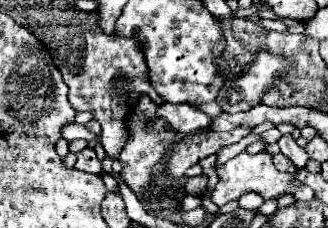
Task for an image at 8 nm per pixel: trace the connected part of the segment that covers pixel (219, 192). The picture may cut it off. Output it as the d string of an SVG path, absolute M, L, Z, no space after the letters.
M242 151L240 155L236 155L234 159L226 161L224 165L220 165L216 169L218 173L218 185L214 187L214 191L210 193L210 201L216 203L218 207L226 205L228 201L238 201L242 195L246 193L258 193L264 197L264 201L268 199L278 199L280 195L286 195L286 193L294 193L296 189L300 189L304 183L296 177L296 175L290 175L290 173L280 173L274 163L272 163L272 155L266 153L266 151L260 151L256 155L250 155L246 151Z

